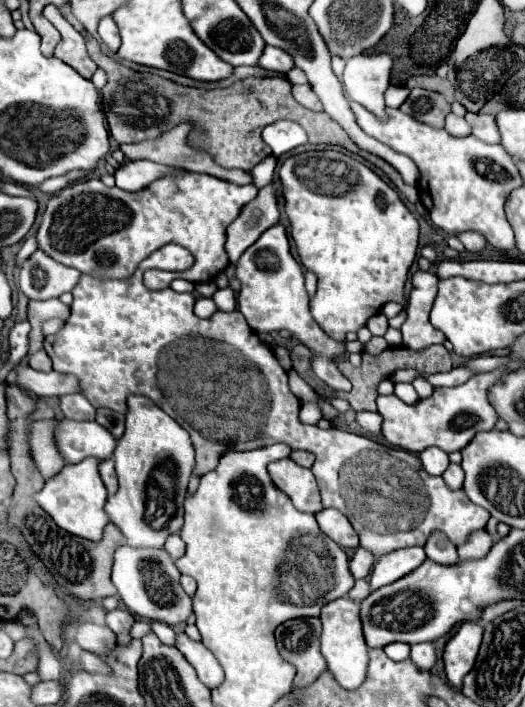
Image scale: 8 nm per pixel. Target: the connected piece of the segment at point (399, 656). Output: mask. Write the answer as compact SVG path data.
M395 642L395 644L389 644L383 648L385 654L395 660L395 662L401 662L401 660L407 660L409 658L409 652L411 652L411 646L409 644L401 644L401 642Z

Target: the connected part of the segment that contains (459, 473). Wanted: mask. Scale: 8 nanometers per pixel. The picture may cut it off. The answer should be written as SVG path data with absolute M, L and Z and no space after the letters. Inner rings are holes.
M449 464L449 468L445 470L443 478L445 478L449 488L453 488L453 490L461 488L463 486L463 470L461 470L461 466L459 464Z

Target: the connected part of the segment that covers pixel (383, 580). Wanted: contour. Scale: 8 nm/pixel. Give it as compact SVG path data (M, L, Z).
M419 546L389 552L377 560L377 566L373 568L373 572L369 576L369 588L377 590L385 584L391 584L391 582L411 574L413 570L417 570L425 560L427 560L425 550Z

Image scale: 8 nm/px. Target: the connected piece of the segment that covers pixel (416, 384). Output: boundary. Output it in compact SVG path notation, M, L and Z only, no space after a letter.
M417 376L411 384L413 384L413 388L417 390L419 398L427 398L427 396L431 396L431 394L433 394L433 386L431 386L425 378L419 378L419 376Z

